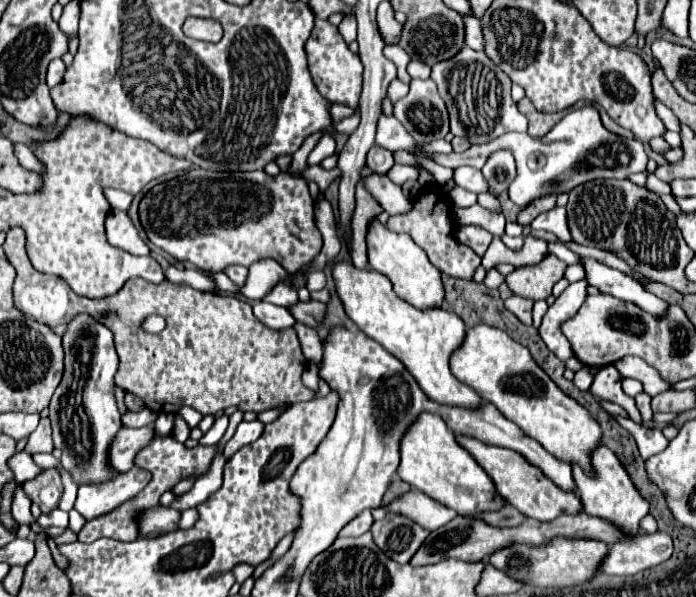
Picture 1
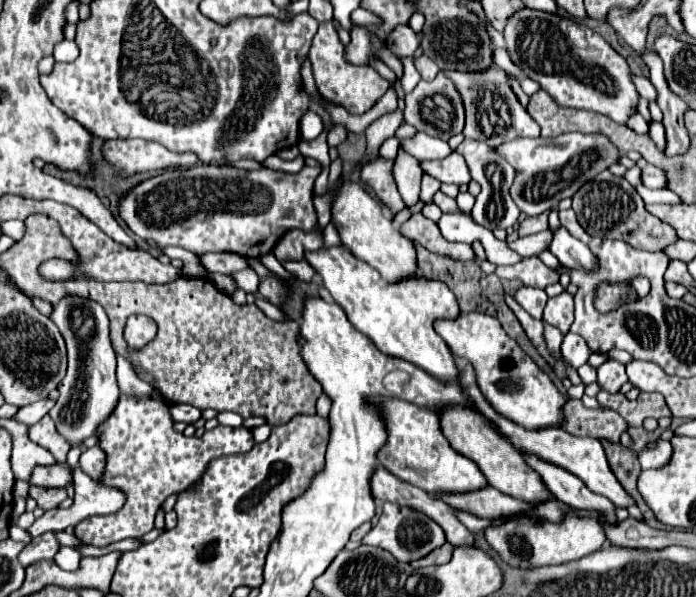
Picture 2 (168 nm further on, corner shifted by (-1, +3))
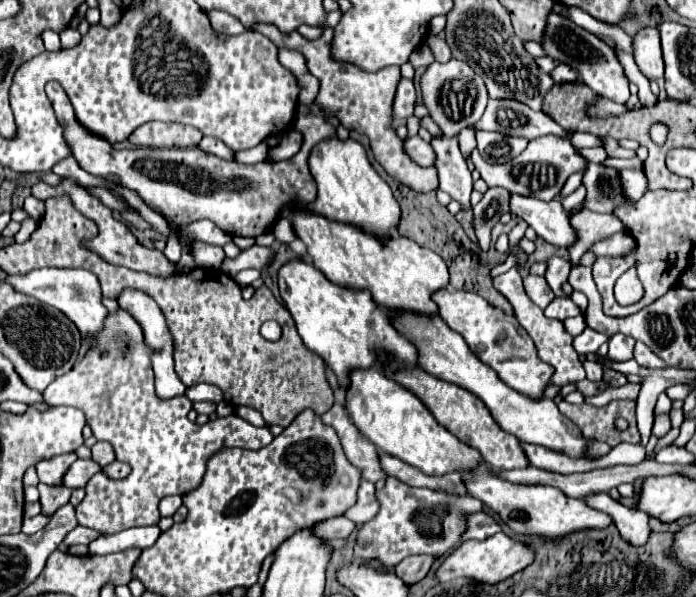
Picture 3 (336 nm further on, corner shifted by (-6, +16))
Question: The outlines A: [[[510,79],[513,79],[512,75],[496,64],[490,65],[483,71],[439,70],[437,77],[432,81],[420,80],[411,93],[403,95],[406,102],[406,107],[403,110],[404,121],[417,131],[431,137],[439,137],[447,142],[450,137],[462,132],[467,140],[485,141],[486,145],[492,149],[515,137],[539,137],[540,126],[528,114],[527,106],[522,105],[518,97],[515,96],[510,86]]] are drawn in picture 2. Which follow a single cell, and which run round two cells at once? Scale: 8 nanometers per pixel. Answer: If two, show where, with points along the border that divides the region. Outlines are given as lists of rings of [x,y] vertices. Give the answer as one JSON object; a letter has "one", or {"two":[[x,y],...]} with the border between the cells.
{"A":{"two":[[439,72],[443,73],[452,82],[460,97],[464,109],[462,131]]}}

